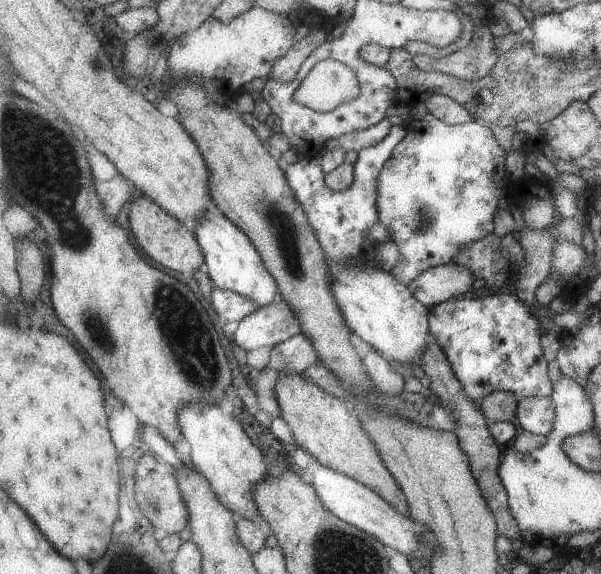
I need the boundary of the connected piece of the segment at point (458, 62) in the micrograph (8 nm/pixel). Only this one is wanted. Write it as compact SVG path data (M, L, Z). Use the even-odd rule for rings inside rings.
M477 23L471 45L444 58L414 56L415 65L424 72L441 72L466 81L487 77L499 61L499 49L491 25Z

